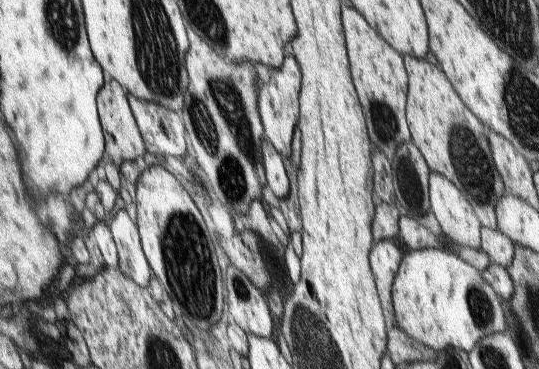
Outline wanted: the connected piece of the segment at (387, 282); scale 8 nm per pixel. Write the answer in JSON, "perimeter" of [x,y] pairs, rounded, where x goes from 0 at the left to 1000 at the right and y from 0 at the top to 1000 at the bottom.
{"perimeter":[[[725,650],[694,659],[686,678],[686,724],[692,734],[701,805],[707,832],[720,846],[729,846],[724,827],[724,783],[748,694]]]}

